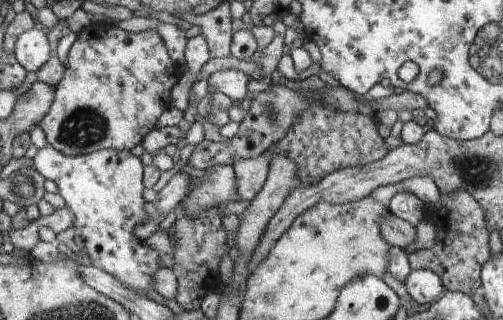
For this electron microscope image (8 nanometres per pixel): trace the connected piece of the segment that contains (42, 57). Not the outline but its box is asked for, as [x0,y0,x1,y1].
[16,29,50,71]

